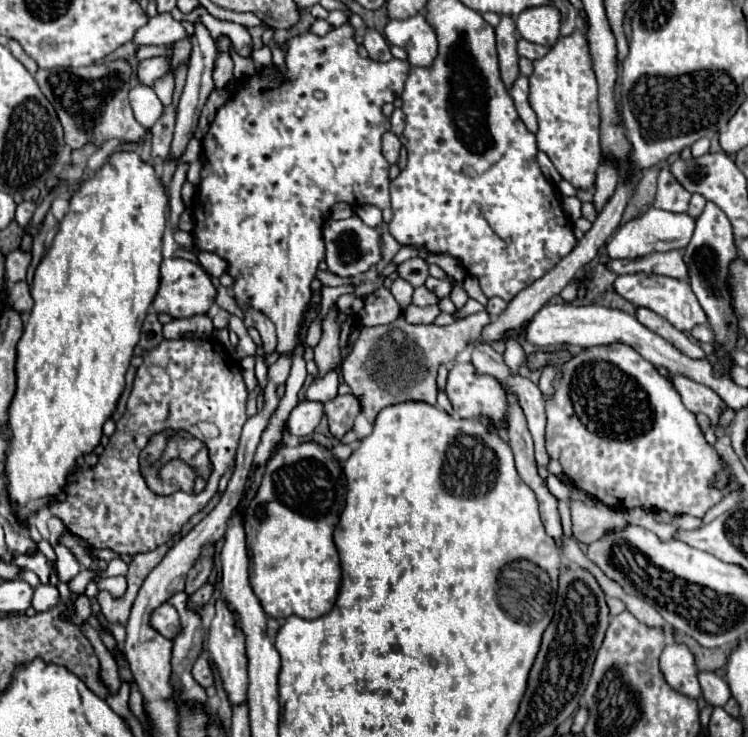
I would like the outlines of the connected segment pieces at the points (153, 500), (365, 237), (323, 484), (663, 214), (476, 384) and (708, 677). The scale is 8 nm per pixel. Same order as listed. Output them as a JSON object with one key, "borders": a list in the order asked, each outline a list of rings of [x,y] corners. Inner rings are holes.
{"borders":[[[[172,339],[160,343],[156,349],[152,349],[146,357],[144,363],[136,371],[134,379],[134,389],[128,397],[126,413],[122,419],[116,423],[116,431],[110,437],[108,447],[100,455],[98,463],[86,471],[76,469],[66,485],[66,499],[56,503],[50,503],[50,511],[60,517],[66,525],[66,529],[82,539],[86,539],[94,549],[112,549],[114,553],[120,555],[138,555],[138,553],[148,553],[154,551],[156,547],[168,543],[174,535],[180,533],[180,529],[188,523],[188,519],[196,513],[200,513],[208,501],[214,497],[218,491],[218,481],[228,469],[230,461],[234,459],[242,425],[246,423],[246,385],[242,381],[240,373],[240,363],[230,357],[226,347],[218,343],[216,339]],[[200,423],[212,423],[218,429],[216,437],[204,437]],[[162,429],[186,429],[194,437],[206,443],[210,451],[210,461],[214,465],[214,471],[208,479],[208,485],[202,493],[198,495],[188,495],[188,493],[172,493],[168,497],[154,495],[148,487],[144,477],[140,475],[140,463],[138,455],[144,449],[146,441],[150,435],[162,431]]],[[[358,215],[348,219],[328,219],[324,225],[326,241],[326,265],[340,277],[358,277],[378,265],[382,259],[382,233],[376,227],[368,227]]],[[[304,441],[296,447],[280,447],[268,461],[260,487],[250,501],[244,517],[246,545],[252,559],[250,585],[260,599],[266,615],[274,619],[286,619],[298,615],[304,619],[318,619],[326,615],[338,597],[340,589],[340,557],[332,541],[334,527],[346,505],[346,477],[342,465],[334,459],[332,451],[316,441]]],[[[650,207],[646,213],[642,213],[638,219],[620,225],[616,233],[606,243],[606,251],[610,259],[634,259],[642,257],[652,251],[672,251],[672,249],[684,249],[690,243],[694,231],[694,219],[688,213],[670,213],[664,209]]],[[[458,363],[450,373],[448,373],[448,383],[446,383],[446,395],[454,407],[454,413],[462,419],[478,419],[482,421],[488,431],[496,433],[498,427],[508,429],[506,425],[506,409],[508,409],[508,395],[506,389],[490,375],[478,375],[472,367],[472,363]]],[[[700,671],[698,681],[700,681],[700,687],[702,687],[702,697],[708,705],[722,707],[728,701],[730,689],[728,689],[728,683],[722,677],[714,675],[712,671]]]]}

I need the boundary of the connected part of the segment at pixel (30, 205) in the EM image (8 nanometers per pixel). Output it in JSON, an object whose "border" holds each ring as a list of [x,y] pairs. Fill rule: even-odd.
{"border":[[[24,201],[24,203],[20,203],[18,209],[16,209],[16,221],[18,221],[22,227],[26,227],[28,221],[32,219],[32,215],[34,215],[34,209],[36,209],[36,203],[34,203],[34,201]]]}

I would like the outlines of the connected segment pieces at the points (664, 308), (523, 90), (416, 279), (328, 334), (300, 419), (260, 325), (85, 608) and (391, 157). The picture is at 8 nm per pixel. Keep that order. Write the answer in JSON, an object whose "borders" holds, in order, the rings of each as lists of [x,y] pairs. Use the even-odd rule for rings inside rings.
{"borders":[[[[632,273],[632,275],[620,275],[614,283],[614,289],[618,295],[622,295],[626,301],[630,301],[634,307],[648,307],[656,311],[660,317],[670,321],[678,331],[692,331],[696,325],[704,325],[708,321],[706,313],[698,305],[698,299],[690,287],[690,283],[664,277],[664,275],[648,275],[648,273]]],[[[518,77],[518,81],[514,83],[514,89],[510,91],[512,99],[514,99],[514,105],[516,105],[516,111],[520,115],[520,119],[524,121],[526,129],[536,133],[538,131],[538,119],[536,119],[536,113],[532,111],[530,103],[528,103],[528,79],[526,77]]],[[[414,257],[414,259],[408,259],[404,263],[398,265],[398,275],[406,281],[410,281],[414,287],[420,287],[426,283],[428,279],[428,263],[420,257]]],[[[332,309],[328,313],[328,317],[322,323],[324,327],[324,335],[320,339],[320,343],[314,347],[314,361],[320,369],[320,377],[324,377],[326,373],[334,371],[340,367],[342,357],[340,357],[340,343],[338,343],[338,333],[340,333],[340,325],[336,323],[336,311]]],[[[314,401],[298,403],[286,421],[286,429],[290,435],[296,435],[296,437],[310,435],[318,427],[322,415],[324,415],[322,403],[314,403]]],[[[242,305],[242,309],[244,309],[244,315],[246,315],[244,321],[254,321],[254,327],[258,329],[258,333],[260,333],[260,337],[262,337],[262,341],[264,341],[264,345],[262,345],[264,355],[276,353],[278,337],[276,337],[276,331],[274,331],[272,321],[270,321],[266,315],[262,315],[262,313],[258,313],[258,311],[246,307],[246,305]]],[[[76,593],[74,607],[76,607],[76,615],[74,615],[72,619],[68,619],[68,621],[72,621],[72,623],[80,625],[80,623],[82,623],[82,621],[86,621],[86,619],[88,619],[88,615],[92,613],[92,611],[90,611],[90,601],[88,601],[88,597],[86,597],[84,593]]],[[[386,133],[384,137],[382,137],[382,153],[384,153],[384,157],[386,157],[386,161],[388,163],[398,163],[398,159],[400,159],[400,141],[398,141],[398,137],[394,135],[394,133]]]]}

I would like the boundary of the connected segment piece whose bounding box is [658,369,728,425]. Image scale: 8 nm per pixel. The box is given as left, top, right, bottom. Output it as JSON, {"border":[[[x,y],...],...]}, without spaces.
{"border":[[[658,369],[662,375],[670,377],[672,385],[676,387],[676,391],[680,393],[684,405],[692,411],[692,413],[704,413],[710,417],[712,425],[718,425],[720,421],[720,415],[728,409],[724,405],[724,401],[712,391],[708,389],[706,385],[700,385],[700,383],[694,383],[692,379],[688,377],[676,377],[676,375],[670,375],[666,369]]]}

